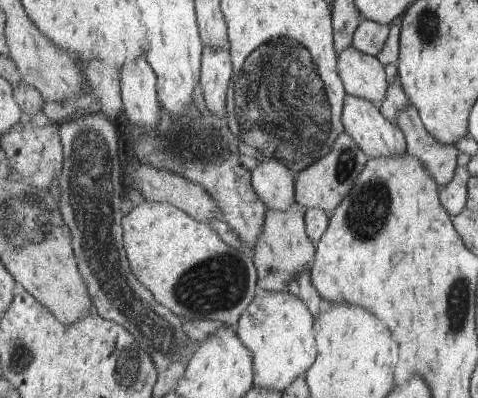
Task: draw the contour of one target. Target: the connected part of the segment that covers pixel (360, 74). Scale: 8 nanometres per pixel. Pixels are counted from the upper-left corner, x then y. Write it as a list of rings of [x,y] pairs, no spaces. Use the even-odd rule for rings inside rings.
[[[354,45],[339,53],[339,74],[347,93],[377,105],[384,101],[390,85],[384,67],[378,56],[360,51]]]

